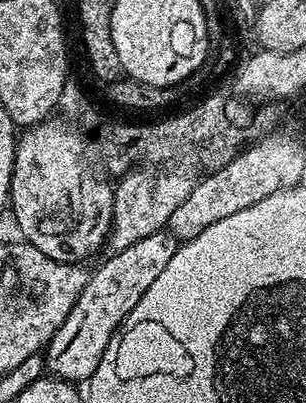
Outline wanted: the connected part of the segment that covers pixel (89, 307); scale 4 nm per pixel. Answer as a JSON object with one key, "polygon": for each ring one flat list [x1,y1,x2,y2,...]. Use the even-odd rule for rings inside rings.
{"polygon":[[162,229,153,236,145,236,145,240,137,240,137,244,129,248,112,253,112,258,96,274,88,277,81,296,77,296,69,316,65,316,65,324,61,324,46,343,46,369,64,382,86,383,93,376,97,364,101,364,105,348,118,335,129,312,133,312,137,300,141,300,149,284,165,272,165,264,173,260,179,248,175,235]]}

